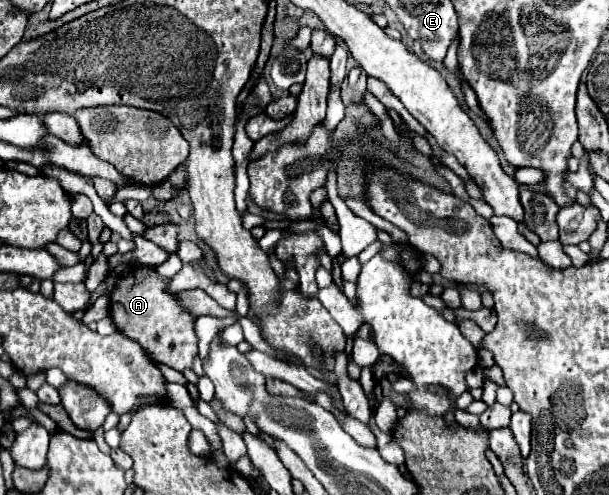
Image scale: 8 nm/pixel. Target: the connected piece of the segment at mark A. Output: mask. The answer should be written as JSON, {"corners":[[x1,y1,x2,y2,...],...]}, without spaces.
{"corners":[[152,267,128,269,110,295,110,317,122,335,140,343,142,349,152,353,158,363,184,371,192,367,192,357,198,351,196,335,192,329,194,317,178,305,176,297,168,291,166,285,168,279,160,277]]}

